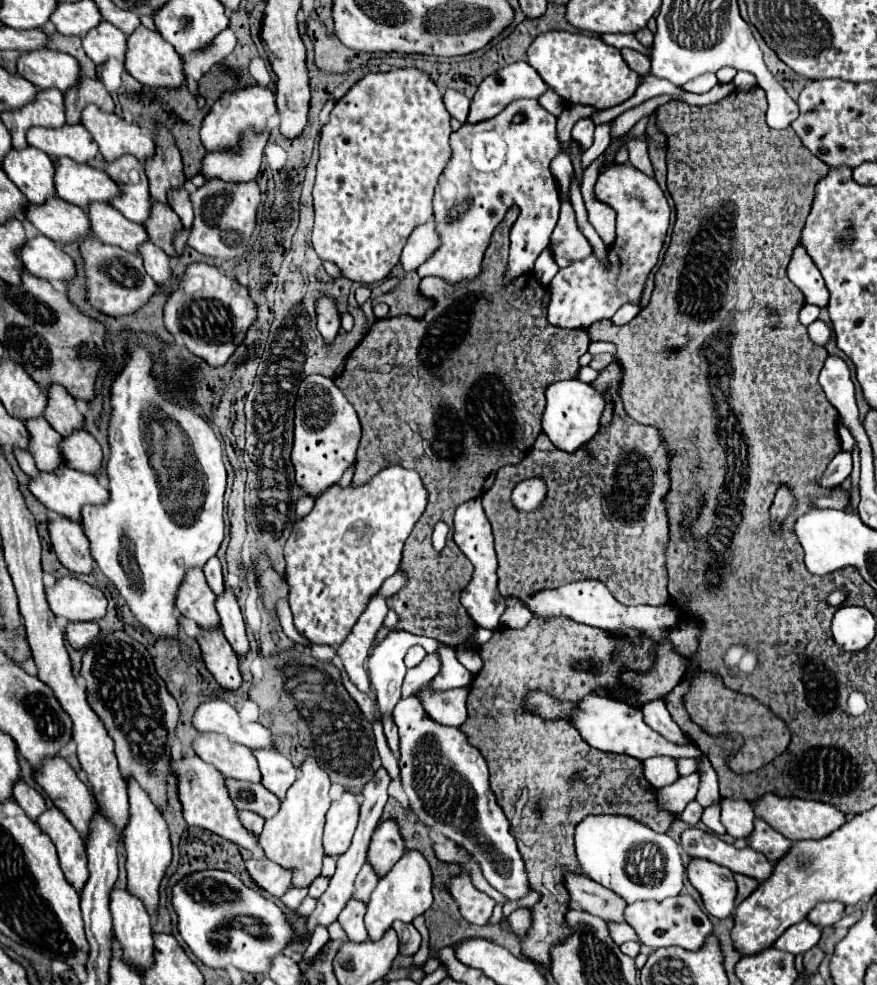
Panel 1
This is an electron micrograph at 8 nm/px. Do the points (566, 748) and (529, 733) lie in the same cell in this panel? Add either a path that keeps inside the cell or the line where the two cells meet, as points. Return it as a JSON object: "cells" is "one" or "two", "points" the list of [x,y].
{"cells":"one","points":[[558,747]]}

